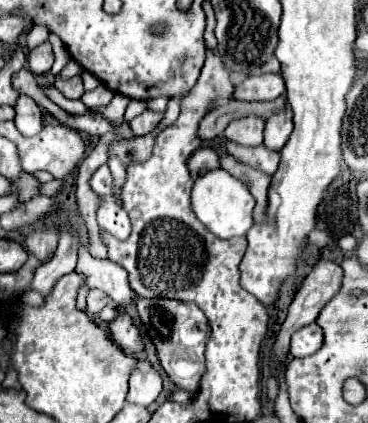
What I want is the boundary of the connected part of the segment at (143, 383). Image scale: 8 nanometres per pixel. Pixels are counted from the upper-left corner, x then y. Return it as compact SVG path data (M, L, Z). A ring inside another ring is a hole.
M138 357L136 367L130 375L130 391L128 391L126 401L148 407L150 403L154 403L158 399L160 391L162 391L160 373L146 359Z

